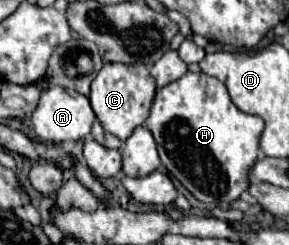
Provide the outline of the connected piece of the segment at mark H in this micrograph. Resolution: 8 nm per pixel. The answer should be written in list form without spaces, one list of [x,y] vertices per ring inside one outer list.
[[[185,73],[175,83],[157,89],[145,125],[157,141],[161,163],[197,201],[229,205],[247,191],[249,173],[259,155],[263,119],[239,111],[219,79]]]

